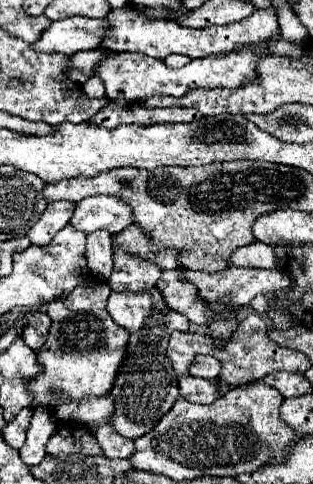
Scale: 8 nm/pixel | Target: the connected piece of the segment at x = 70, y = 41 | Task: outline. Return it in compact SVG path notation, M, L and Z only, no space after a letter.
M67 17L61 21L53 21L31 47L43 53L55 51L63 55L73 55L77 51L99 47L105 27L107 23L103 19Z

